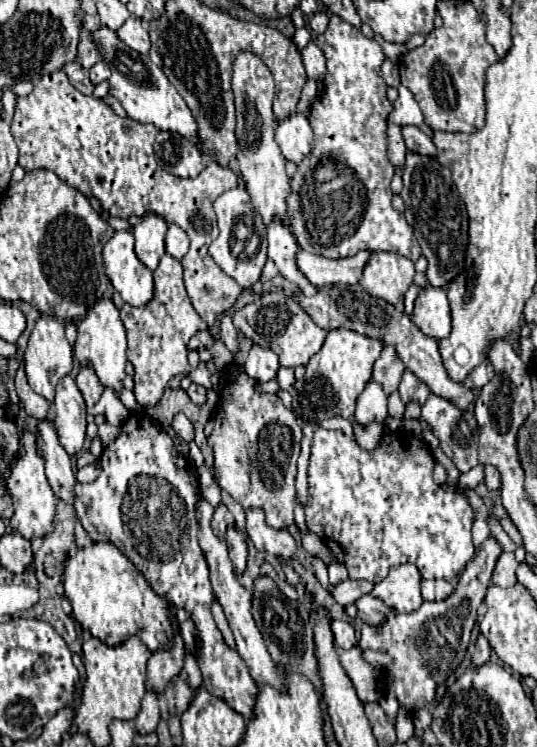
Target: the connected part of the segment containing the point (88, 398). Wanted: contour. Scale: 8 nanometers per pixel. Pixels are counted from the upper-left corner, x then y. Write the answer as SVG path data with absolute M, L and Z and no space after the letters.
M83 366L83 368L79 370L75 382L77 382L77 386L79 386L79 390L81 390L83 398L85 398L85 404L87 404L87 406L97 404L97 400L99 400L101 394L103 394L103 384L99 384L99 378L95 376L95 370Z

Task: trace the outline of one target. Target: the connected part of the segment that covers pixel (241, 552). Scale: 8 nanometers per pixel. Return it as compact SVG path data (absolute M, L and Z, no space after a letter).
M229 528L227 534L225 534L225 542L227 542L227 548L229 548L231 562L233 562L233 572L243 574L245 564L247 564L247 546L245 546L243 534L237 532L235 528Z

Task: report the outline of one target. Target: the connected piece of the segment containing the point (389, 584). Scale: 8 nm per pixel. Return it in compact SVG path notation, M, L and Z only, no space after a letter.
M413 564L393 566L385 580L375 584L371 596L383 600L389 608L399 612L413 612L423 604L421 592L421 574Z

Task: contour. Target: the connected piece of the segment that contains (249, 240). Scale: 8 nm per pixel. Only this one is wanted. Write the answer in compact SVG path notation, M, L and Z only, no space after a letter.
M245 186L223 192L215 200L213 208L219 222L219 236L209 246L209 254L227 276L235 278L243 288L251 288L251 284L259 280L261 270L267 262L267 228L263 224L263 218L253 208Z

